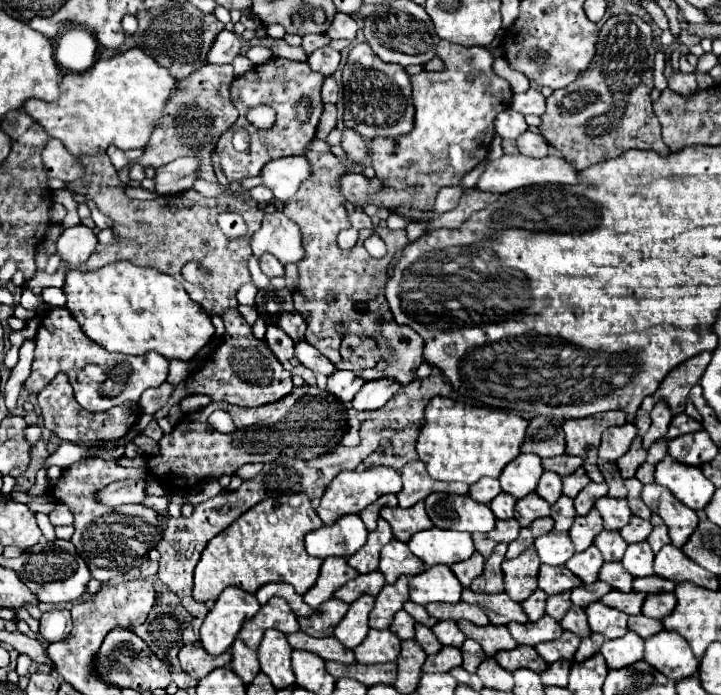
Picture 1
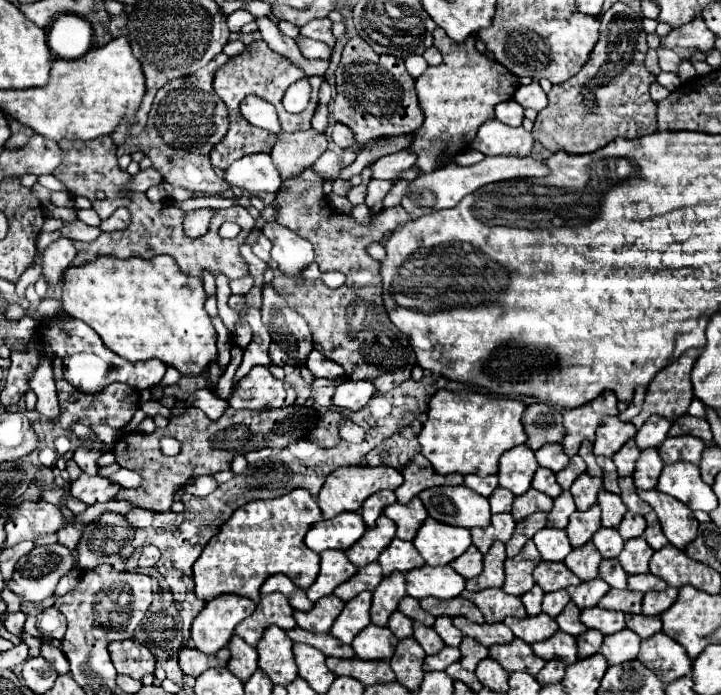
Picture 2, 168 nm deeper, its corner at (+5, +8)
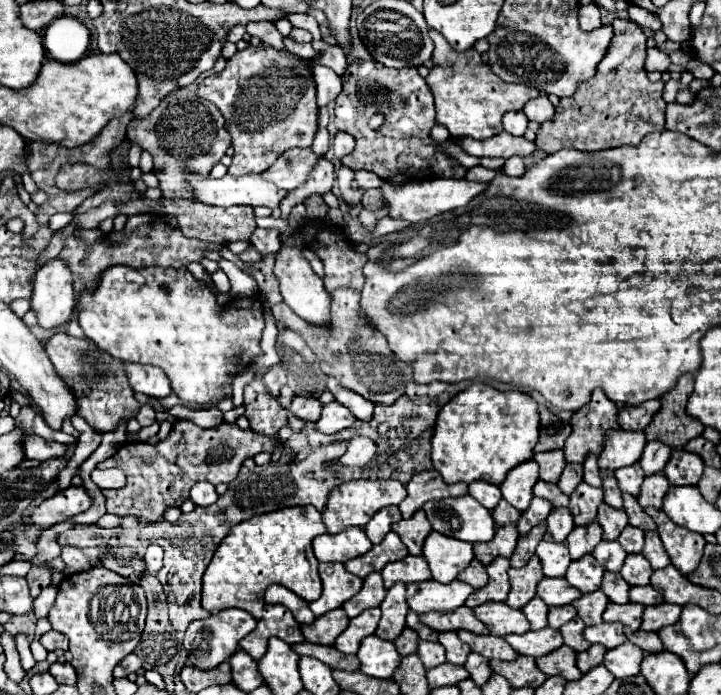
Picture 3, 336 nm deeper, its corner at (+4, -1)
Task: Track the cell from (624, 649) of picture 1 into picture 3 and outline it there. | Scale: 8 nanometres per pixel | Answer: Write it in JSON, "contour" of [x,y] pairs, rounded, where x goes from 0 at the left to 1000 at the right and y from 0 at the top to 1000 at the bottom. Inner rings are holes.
{"contour":[[[865,924],[863,929],[846,932],[838,944],[838,958],[854,973],[868,976],[888,967],[888,953],[893,947],[893,935],[888,929],[879,929],[877,924]]]}

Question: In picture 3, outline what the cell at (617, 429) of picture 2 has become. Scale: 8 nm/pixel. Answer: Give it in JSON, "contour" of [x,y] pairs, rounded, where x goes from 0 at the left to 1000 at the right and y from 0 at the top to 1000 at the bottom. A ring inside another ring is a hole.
{"contour":[[[865,619],[843,622],[838,633],[838,647],[829,656],[829,671],[846,676],[874,671],[882,662],[888,662],[893,639],[896,639],[893,622],[865,622]]]}

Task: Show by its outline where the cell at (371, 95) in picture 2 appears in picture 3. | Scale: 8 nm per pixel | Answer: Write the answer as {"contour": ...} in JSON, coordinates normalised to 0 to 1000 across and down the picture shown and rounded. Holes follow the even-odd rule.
{"contour":[[[491,86],[474,106],[474,135],[466,141],[466,184],[488,193],[494,199],[494,213],[488,222],[474,227],[474,239],[485,245],[510,245],[524,250],[535,262],[563,262],[588,256],[641,256],[644,242],[607,216],[596,201],[596,187],[602,176],[602,144],[588,112],[580,109],[577,98],[535,98],[519,86]],[[519,164],[533,167],[527,184],[513,184],[510,176]]]}

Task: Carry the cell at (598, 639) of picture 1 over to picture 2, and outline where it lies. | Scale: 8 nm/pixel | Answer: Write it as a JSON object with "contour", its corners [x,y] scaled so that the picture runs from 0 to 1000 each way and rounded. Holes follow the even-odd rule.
{"contour":[[[822,905],[811,908],[806,917],[800,917],[803,948],[811,948],[811,945],[820,945],[820,942],[831,940],[834,925],[836,925],[836,914],[831,908],[822,908]]]}

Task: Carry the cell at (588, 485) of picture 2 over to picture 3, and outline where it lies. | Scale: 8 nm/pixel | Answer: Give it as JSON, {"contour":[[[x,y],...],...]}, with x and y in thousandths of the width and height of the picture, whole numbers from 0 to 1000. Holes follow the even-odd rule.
{"contour":[[[804,694],[799,705],[791,711],[791,728],[788,728],[799,757],[813,757],[816,751],[824,751],[835,719],[838,719],[835,702],[824,702],[816,699],[813,694]]]}

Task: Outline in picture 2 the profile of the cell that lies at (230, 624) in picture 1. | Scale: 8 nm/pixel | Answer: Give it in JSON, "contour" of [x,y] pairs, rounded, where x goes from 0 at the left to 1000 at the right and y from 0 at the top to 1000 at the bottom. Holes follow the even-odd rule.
{"contour":[[[309,856],[293,862],[282,879],[268,891],[265,919],[268,931],[282,940],[301,940],[309,934],[329,896],[354,879],[354,868],[331,856]]]}

